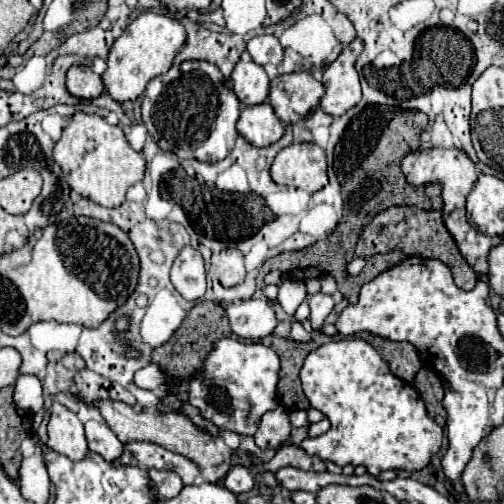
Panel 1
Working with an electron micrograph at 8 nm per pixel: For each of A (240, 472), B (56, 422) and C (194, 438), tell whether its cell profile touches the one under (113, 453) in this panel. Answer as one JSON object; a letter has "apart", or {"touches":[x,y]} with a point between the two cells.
{"A":"apart","B":{"touches":[85,437]},"C":{"touches":[113,432]}}

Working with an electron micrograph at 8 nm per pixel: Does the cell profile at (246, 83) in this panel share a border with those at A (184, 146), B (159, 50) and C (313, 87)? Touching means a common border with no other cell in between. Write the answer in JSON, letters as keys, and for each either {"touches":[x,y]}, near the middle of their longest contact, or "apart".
{"A":{"touches":[234,92]},"B":"apart","C":{"touches":[268,89]}}

